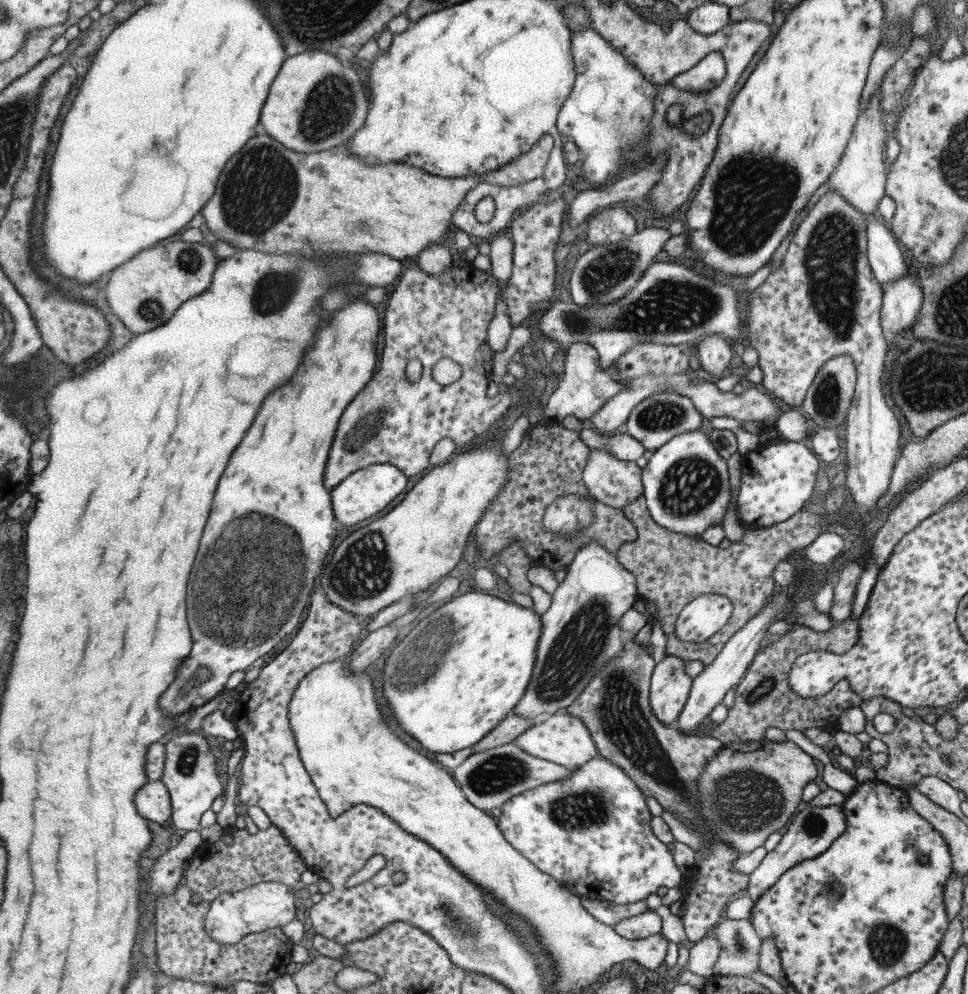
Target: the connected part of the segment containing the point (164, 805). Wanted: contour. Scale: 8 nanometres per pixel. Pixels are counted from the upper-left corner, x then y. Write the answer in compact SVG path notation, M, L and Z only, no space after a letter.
M149 781L137 794L137 808L147 820L158 822L167 830L172 820L172 798L168 786L161 781Z

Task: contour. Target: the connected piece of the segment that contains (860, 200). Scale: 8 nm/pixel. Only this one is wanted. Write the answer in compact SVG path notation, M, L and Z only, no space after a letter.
M879 92L869 100L866 109L858 112L851 136L837 166L828 178L828 190L839 193L853 208L867 216L880 216L879 204L885 198L886 169L884 152L886 140L885 129L881 122Z

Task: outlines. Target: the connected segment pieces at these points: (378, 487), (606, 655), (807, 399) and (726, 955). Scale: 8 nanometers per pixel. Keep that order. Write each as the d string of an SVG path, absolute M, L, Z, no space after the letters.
M373 463L352 472L329 491L330 507L337 524L349 526L383 512L405 490L405 484L407 484L407 477L403 476L398 468L389 463Z
M589 541L576 551L573 560L568 564L563 582L551 595L551 604L541 615L542 630L536 644L534 670L521 698L515 703L511 714L525 720L537 721L550 717L566 709L577 698L583 687L590 682L596 672L605 663L614 659L622 644L633 638L633 634L621 631L617 625L618 618L631 608L633 601L639 598L635 577L625 570L615 556L611 556L601 545Z
M848 356L833 357L825 364L822 364L821 368L815 373L798 410L805 417L810 427L833 429L841 433L851 397L853 396L855 383L856 372L852 360Z
M749 918L724 919L711 933L721 945L712 975L749 978L752 972L761 973L758 970L761 940Z

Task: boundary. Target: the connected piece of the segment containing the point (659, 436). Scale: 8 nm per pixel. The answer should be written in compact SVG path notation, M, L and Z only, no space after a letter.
M662 391L645 398L631 410L625 422L625 430L627 435L635 438L644 450L654 451L674 436L699 430L701 419L702 416L686 396L673 391Z

